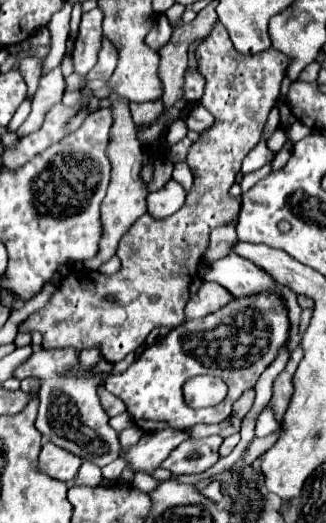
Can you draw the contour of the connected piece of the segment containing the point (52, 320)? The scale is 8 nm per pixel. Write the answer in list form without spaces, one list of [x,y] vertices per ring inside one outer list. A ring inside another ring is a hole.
[[[215,22],[211,34],[199,42],[195,50],[195,58],[197,58],[197,70],[205,78],[201,104],[213,114],[215,122],[207,132],[201,132],[199,140],[195,140],[189,148],[187,164],[191,166],[195,180],[193,180],[193,186],[187,194],[183,208],[167,218],[153,218],[149,212],[137,218],[137,222],[121,238],[119,248],[117,248],[117,256],[121,258],[119,274],[105,276],[101,272],[85,268],[85,270],[71,272],[65,278],[59,284],[59,288],[53,292],[53,296],[49,298],[49,304],[29,314],[19,326],[21,332],[39,332],[43,336],[43,348],[75,346],[77,350],[85,350],[85,348],[101,344],[103,358],[115,364],[123,360],[129,352],[135,352],[145,342],[147,334],[153,328],[157,326],[175,328],[183,324],[185,320],[183,310],[189,300],[189,284],[193,276],[197,274],[197,266],[203,258],[203,252],[207,250],[209,232],[225,222],[231,222],[239,214],[241,202],[237,198],[231,198],[227,190],[235,184],[243,158],[259,144],[269,110],[277,104],[279,86],[291,62],[285,54],[277,52],[275,48],[269,48],[253,56],[245,56],[237,52],[229,40],[227,30],[221,26],[221,22]]]

